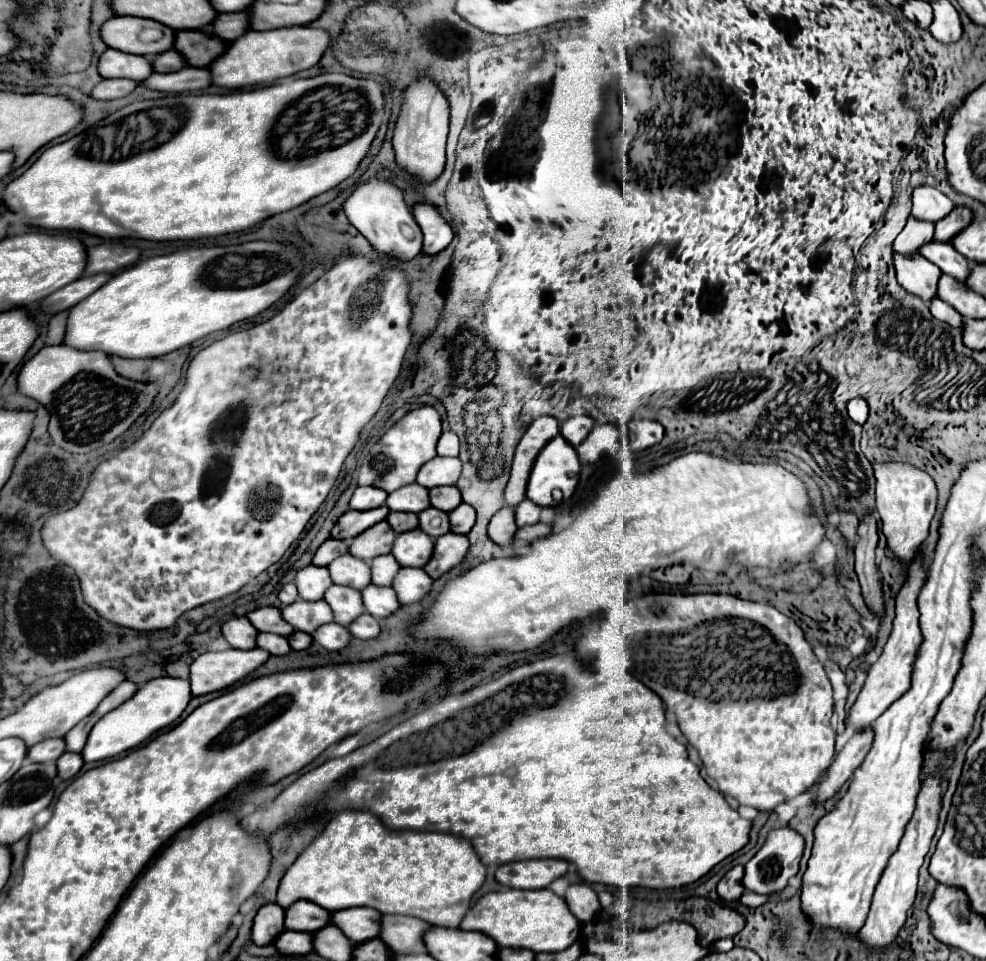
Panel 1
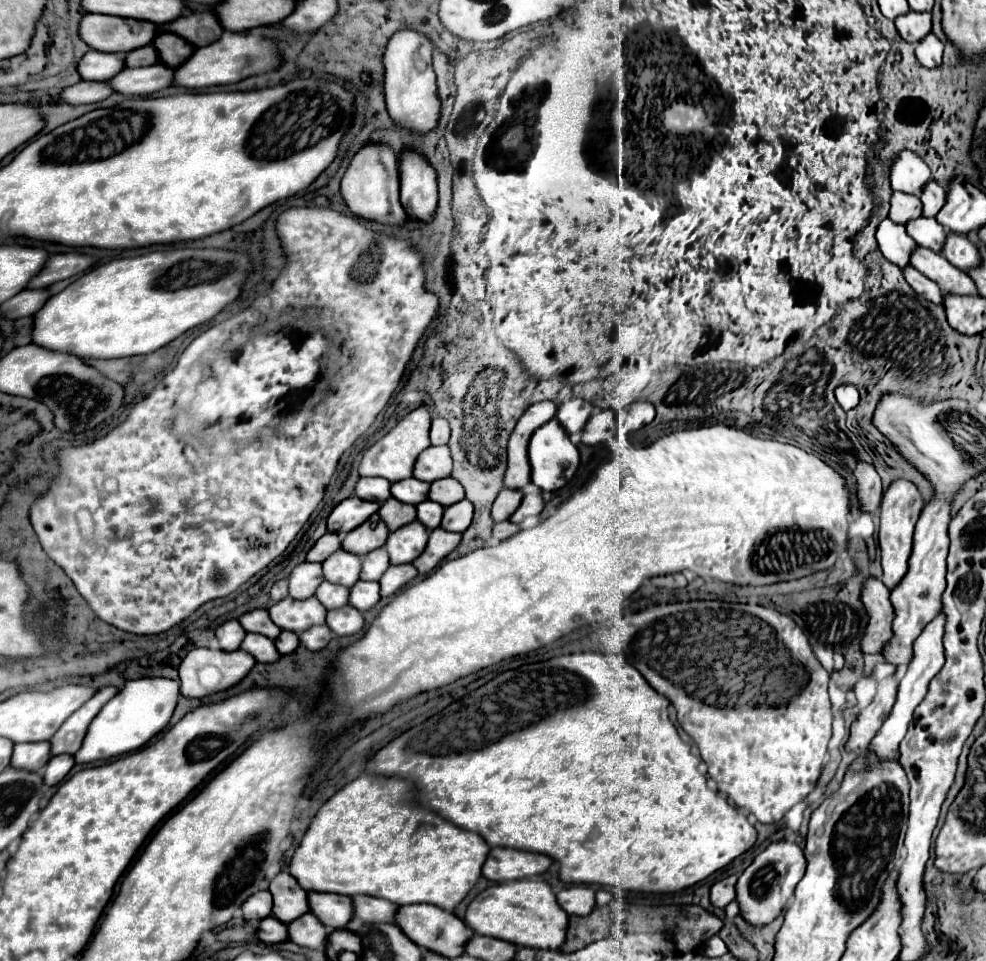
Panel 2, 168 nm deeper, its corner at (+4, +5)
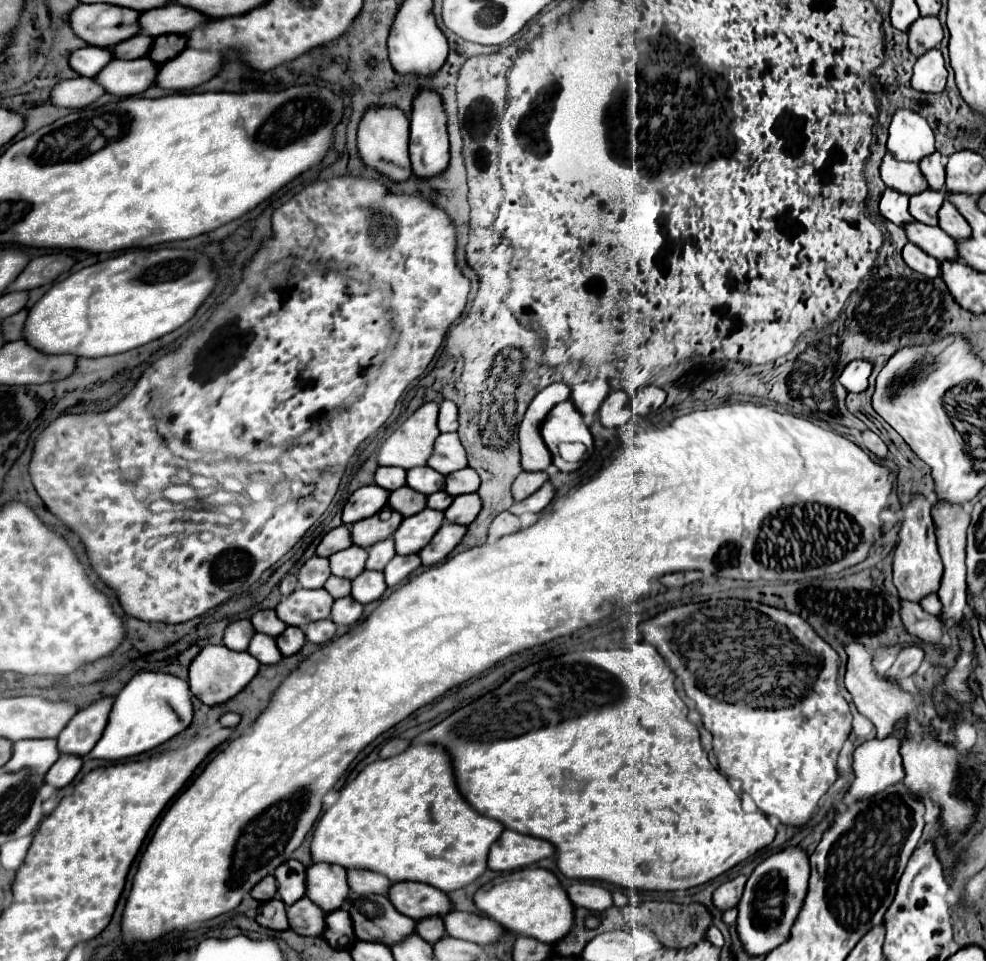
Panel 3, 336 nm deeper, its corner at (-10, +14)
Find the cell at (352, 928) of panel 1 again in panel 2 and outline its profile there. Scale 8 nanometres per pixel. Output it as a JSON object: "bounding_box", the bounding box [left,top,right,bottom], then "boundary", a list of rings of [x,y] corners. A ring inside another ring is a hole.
{"bounding_box":[309,894,353,930],"boundary":[[[309,894],[309,908],[331,930],[345,928],[353,916],[353,902],[343,894]]]}

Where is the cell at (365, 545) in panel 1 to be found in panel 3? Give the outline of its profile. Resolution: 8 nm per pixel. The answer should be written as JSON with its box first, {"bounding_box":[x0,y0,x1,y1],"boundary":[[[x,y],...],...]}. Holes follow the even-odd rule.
{"bounding_box":[351,511,403,547],"boundary":[[[393,511],[389,521],[381,521],[379,515],[373,515],[369,519],[361,519],[351,527],[351,539],[359,547],[371,547],[395,533],[395,529],[401,525],[403,515]]]}

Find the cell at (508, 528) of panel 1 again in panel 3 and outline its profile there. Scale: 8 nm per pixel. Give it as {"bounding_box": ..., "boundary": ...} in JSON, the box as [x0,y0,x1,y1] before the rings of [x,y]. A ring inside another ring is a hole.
{"bounding_box":[513,473,547,501],"boundary":[[[521,473],[515,483],[513,483],[513,499],[515,501],[523,501],[529,495],[533,495],[545,481],[547,481],[547,473]]]}

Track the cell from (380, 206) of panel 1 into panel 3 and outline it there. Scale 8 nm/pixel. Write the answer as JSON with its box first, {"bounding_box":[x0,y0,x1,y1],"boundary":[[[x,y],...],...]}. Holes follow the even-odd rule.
{"bounding_box":[357,107,411,183],"boundary":[[[373,107],[369,109],[357,131],[357,149],[359,157],[369,169],[389,177],[395,183],[403,183],[411,177],[411,163],[409,163],[409,119],[403,115],[401,109],[395,107]]]}

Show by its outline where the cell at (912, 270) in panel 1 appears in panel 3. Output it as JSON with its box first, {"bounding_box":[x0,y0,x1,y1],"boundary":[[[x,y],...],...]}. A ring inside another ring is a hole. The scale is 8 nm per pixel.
{"bounding_box":[879,189,915,227],"boundary":[[[885,189],[879,209],[881,209],[881,215],[891,223],[895,223],[897,227],[905,227],[907,223],[915,221],[909,213],[909,197],[903,193],[895,193],[893,189]]]}

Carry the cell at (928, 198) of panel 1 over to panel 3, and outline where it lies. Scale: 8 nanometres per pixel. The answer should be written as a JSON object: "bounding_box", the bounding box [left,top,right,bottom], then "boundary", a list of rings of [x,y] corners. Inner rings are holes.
{"bounding_box":[887,109,935,163],"boundary":[[[899,109],[895,111],[893,121],[889,125],[887,151],[897,161],[919,163],[923,157],[935,153],[933,131],[921,115]]]}

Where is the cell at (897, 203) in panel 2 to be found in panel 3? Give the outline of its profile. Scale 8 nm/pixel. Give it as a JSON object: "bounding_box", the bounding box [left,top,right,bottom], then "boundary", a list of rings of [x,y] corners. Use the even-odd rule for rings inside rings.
{"bounding_box":[881,153,927,195],"boundary":[[[889,153],[883,157],[881,165],[881,179],[887,187],[903,193],[903,195],[919,195],[927,189],[927,181],[915,163],[895,161]]]}

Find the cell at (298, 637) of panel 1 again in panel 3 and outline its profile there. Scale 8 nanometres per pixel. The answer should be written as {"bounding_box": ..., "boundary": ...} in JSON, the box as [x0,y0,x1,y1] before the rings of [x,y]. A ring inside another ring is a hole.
{"bounding_box":[277,627,305,657],"boundary":[[[287,627],[279,637],[277,637],[277,645],[279,651],[289,657],[293,653],[297,653],[305,643],[305,633],[299,627]]]}

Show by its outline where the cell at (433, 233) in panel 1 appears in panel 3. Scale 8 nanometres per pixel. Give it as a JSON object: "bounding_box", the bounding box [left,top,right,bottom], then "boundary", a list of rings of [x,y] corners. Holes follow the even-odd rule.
{"bounding_box":[409,91,449,179],"boundary":[[[421,91],[413,99],[411,113],[411,139],[409,139],[409,155],[415,177],[429,179],[441,175],[449,167],[449,139],[447,139],[447,117],[443,111],[441,97],[433,91]]]}

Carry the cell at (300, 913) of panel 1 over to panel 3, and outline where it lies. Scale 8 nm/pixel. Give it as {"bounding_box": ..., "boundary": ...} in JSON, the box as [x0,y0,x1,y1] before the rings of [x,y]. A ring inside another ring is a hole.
{"bounding_box":[275,859,307,905],"boundary":[[[289,859],[283,865],[279,865],[279,869],[275,871],[275,879],[277,879],[279,897],[281,897],[281,901],[285,905],[293,905],[301,897],[305,897],[305,891],[307,891],[307,867],[301,865],[299,861]]]}

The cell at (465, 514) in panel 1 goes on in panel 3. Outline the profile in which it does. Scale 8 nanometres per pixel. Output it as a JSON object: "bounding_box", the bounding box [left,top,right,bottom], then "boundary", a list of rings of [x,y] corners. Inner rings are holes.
{"bounding_box":[445,493,481,525],"boundary":[[[469,493],[469,495],[455,497],[451,509],[445,511],[445,517],[449,523],[471,525],[479,515],[479,511],[481,511],[481,497],[477,493]]]}

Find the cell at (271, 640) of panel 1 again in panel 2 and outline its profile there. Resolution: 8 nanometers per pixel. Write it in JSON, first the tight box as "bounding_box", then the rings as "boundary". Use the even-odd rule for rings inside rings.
{"bounding_box":[241,634,281,664],"boundary":[[[247,634],[241,644],[241,650],[245,650],[247,654],[253,654],[253,658],[261,664],[271,664],[281,658],[273,640],[265,638],[261,634]]]}

